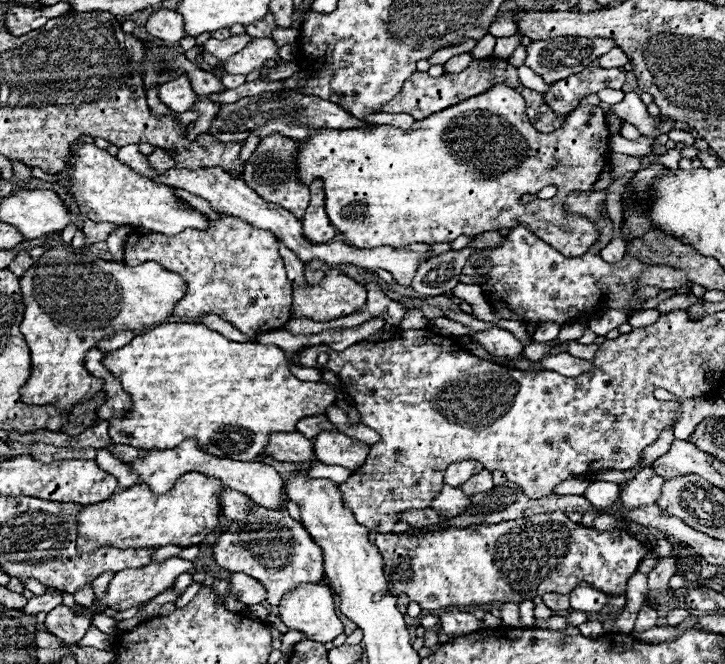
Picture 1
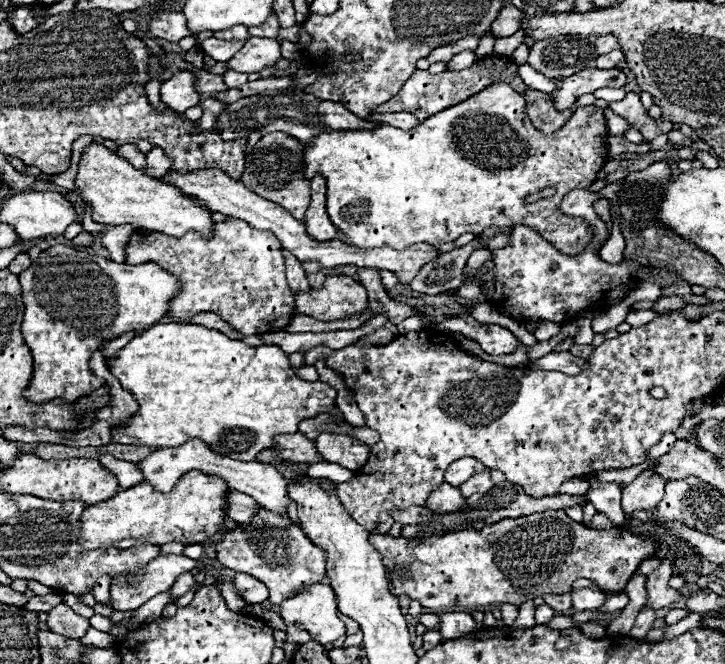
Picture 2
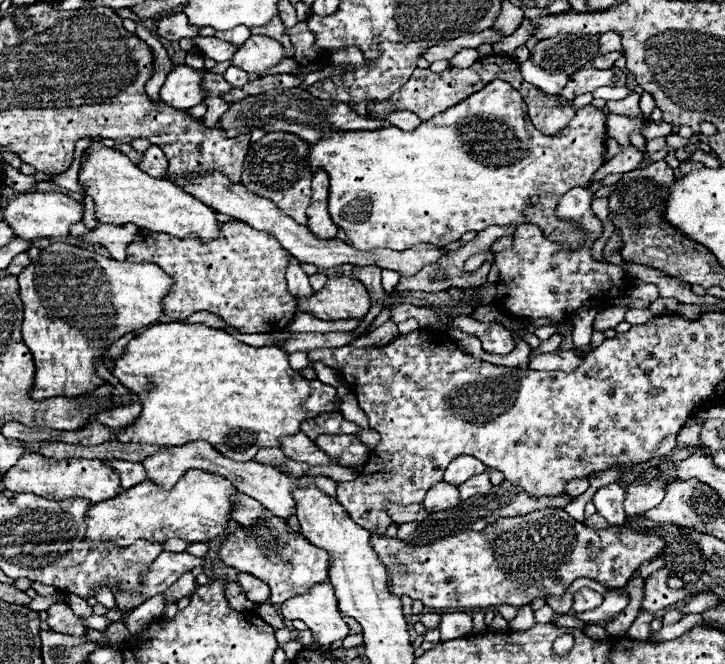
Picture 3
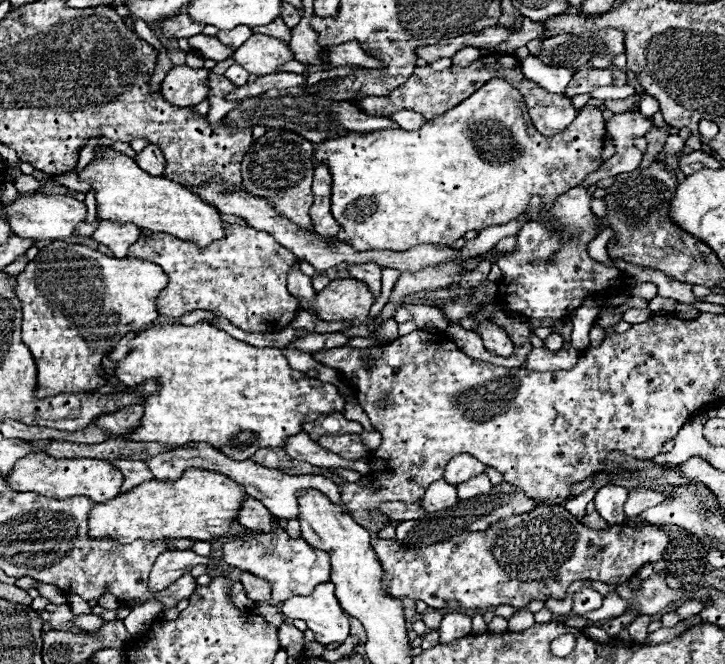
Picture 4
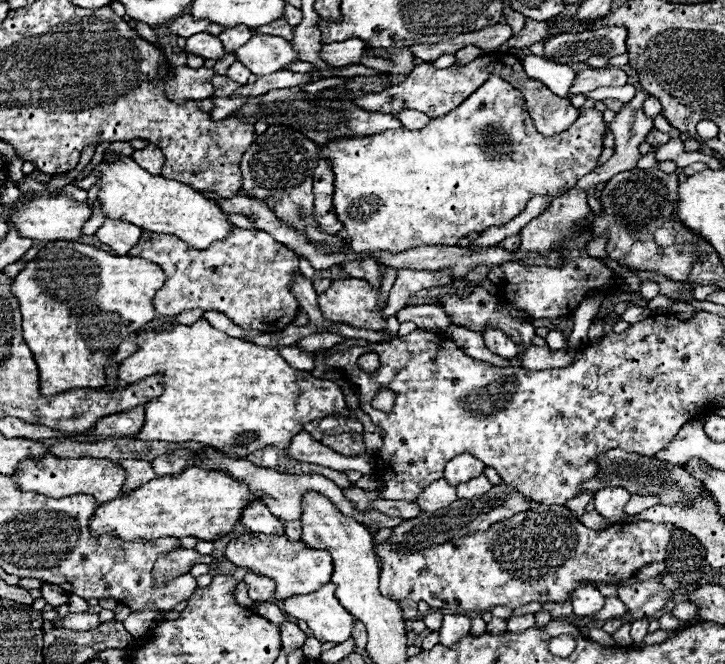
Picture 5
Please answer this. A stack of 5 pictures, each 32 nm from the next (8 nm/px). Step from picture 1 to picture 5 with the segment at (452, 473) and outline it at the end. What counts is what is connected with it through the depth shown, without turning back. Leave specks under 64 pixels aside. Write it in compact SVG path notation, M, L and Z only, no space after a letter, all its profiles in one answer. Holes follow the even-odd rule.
M460 454L456 458L452 458L448 464L446 464L446 470L444 470L444 480L452 486L458 486L460 482L468 482L476 476L480 476L484 472L484 464L480 460L476 460L474 456L470 454Z

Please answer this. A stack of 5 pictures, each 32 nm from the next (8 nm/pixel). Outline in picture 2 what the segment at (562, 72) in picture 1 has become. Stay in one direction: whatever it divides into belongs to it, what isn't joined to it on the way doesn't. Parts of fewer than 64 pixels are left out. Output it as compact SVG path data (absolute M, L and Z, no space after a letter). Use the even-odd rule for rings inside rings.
M560 36L538 40L530 48L528 62L546 76L570 76L584 70L600 54L620 50L618 38L606 36Z

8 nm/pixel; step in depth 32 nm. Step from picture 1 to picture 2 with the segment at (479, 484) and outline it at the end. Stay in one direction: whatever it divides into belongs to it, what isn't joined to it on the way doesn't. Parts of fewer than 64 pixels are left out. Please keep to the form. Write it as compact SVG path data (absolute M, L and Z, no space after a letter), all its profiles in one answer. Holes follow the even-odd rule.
M482 472L482 474L474 474L470 480L466 480L462 486L460 486L460 492L464 498L470 498L472 494L484 494L492 488L492 480L490 480L490 472Z

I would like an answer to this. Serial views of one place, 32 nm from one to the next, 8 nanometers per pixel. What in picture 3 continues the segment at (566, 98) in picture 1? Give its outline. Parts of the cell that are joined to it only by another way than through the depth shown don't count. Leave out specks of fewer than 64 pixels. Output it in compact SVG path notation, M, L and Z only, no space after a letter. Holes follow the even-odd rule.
M582 68L570 76L568 84L564 86L564 90L558 96L560 96L560 100L572 102L574 96L594 92L600 86L624 86L624 84L626 84L626 74L618 68L608 68L608 70Z

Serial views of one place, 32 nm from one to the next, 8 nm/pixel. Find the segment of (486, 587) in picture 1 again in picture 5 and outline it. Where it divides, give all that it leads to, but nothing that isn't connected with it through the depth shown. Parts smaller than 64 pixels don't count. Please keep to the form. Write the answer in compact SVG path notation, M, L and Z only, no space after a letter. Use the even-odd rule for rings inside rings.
M538 504L536 510L520 512L512 518L500 520L492 524L486 532L454 538L446 544L438 544L434 548L426 548L414 554L400 554L386 542L378 544L378 554L382 556L380 592L392 600L424 600L432 608L450 608L456 612L482 612L492 606L518 608L530 602L564 604L570 600L578 584L606 582L620 586L628 578L636 576L642 566L664 562L672 528L674 524L640 520L634 524L618 522L606 530L590 530L566 506Z

